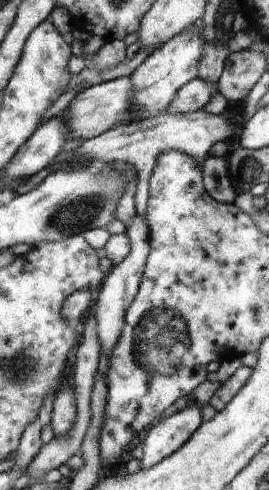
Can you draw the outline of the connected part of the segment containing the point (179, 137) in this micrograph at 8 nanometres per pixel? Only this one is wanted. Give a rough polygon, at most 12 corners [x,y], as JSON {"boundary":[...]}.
{"boundary":[[204,110],[115,124],[54,163],[114,161],[136,167],[136,213],[148,211],[160,153],[202,167],[243,118]]}

